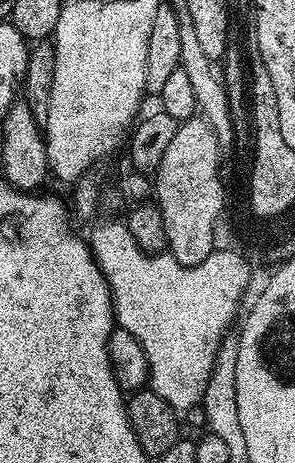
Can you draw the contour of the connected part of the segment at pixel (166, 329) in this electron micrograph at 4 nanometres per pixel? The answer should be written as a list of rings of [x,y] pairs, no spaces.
[[[215,248],[198,266],[182,266],[169,253],[156,253],[154,267],[114,267],[108,269],[106,280],[114,305],[117,324],[128,329],[144,349],[149,361],[150,389],[163,397],[177,411],[185,411],[199,404],[219,348],[223,344],[224,329],[236,315],[238,305],[254,273],[246,269],[240,257]]]

